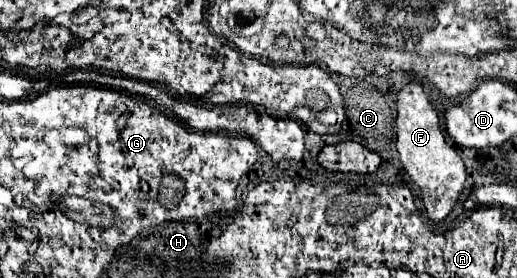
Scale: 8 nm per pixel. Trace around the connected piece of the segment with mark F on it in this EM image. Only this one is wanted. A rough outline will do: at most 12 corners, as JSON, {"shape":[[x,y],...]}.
{"shape":[[417,82],[397,94],[397,152],[429,218],[445,220],[467,172]]}

